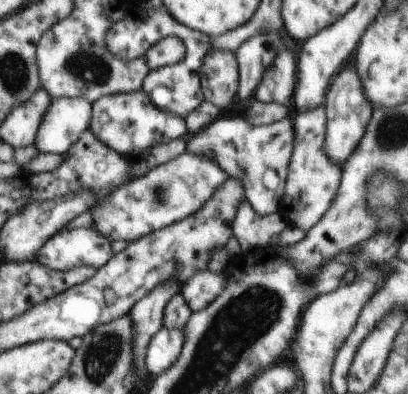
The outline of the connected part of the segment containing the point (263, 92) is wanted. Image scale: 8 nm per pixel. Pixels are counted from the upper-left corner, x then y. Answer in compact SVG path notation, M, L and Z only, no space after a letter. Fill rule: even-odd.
M282 50L264 72L252 99L259 102L288 104L297 80L296 62L288 50Z

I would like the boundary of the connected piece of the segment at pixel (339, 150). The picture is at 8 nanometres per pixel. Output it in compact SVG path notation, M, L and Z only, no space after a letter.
M355 64L352 68L346 68L346 66L343 66L340 72L334 76L331 81L331 86L327 91L324 106L325 116L327 117L325 150L329 155L329 158L343 168L345 161L352 155L358 142L363 138L366 126L368 125L368 122L370 122L373 112L372 104L366 97L360 76L357 74Z

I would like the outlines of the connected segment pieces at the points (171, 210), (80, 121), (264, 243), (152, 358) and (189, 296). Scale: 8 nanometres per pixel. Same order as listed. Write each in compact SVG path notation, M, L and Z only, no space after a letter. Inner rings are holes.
M185 151L173 160L152 168L145 176L136 177L125 186L119 187L101 206L92 210L95 231L99 231L111 242L114 240L136 241L144 236L163 230L176 222L185 220L198 213L202 206L212 198L214 190L218 190L228 180L228 174L214 162L214 159L206 155L200 155L193 151Z
M76 97L52 100L34 146L40 153L64 155L86 130L90 130L93 106Z
M244 200L236 210L231 230L242 252L252 252L258 248L271 247L271 240L288 226L278 212L270 216L258 216L254 208Z
M163 327L148 344L144 365L149 374L158 376L180 357L184 343L183 330Z
M210 270L196 271L181 288L181 296L192 313L213 304L227 286L228 273L216 274Z

